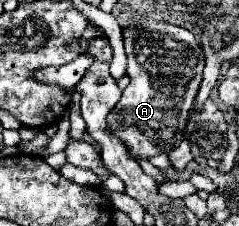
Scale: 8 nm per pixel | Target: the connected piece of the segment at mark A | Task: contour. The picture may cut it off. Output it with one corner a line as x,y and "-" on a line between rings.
131,17
127,25
123,25
123,41
127,53
127,77
131,83
125,87
119,105
109,113
107,123
109,129
129,145
131,157
151,157
155,153
169,153
183,141
183,129
187,125
187,117
195,103
199,83
203,79
205,57
201,45
195,41
195,35
187,29
181,29
173,23
155,21
155,19
141,19

